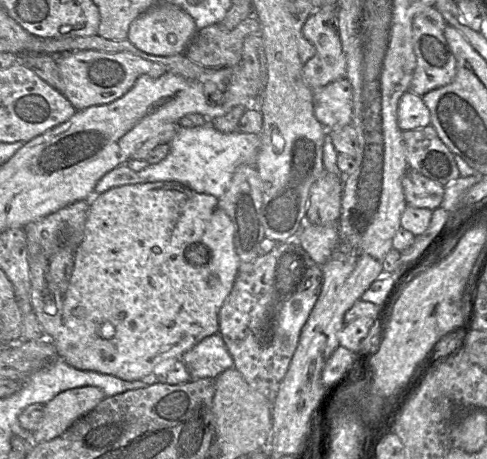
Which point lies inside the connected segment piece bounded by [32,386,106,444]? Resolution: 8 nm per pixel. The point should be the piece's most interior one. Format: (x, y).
(67, 407)

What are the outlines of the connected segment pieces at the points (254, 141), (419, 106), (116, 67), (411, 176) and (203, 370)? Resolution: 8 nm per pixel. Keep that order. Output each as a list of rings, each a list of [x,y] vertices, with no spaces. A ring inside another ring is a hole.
[[[211,120],[207,122],[210,124],[197,128],[178,127],[175,137],[169,143],[168,155],[157,164],[148,165],[141,171],[133,171],[126,163],[109,171],[97,182],[94,195],[124,185],[175,181],[198,193],[222,197],[238,166],[255,165],[260,137],[238,131],[221,133],[212,126]]]
[[[410,91],[401,96],[398,102],[397,122],[402,131],[431,125],[430,111],[421,96]]]
[[[75,51],[58,56],[57,64],[63,81],[63,95],[76,111],[119,99],[133,87],[141,75],[156,79],[167,73],[162,64],[150,62],[129,52]]]
[[[411,168],[402,177],[402,187],[407,205],[433,211],[443,201],[444,186]]]
[[[217,333],[208,336],[184,353],[181,360],[192,379],[214,378],[234,366],[234,360]]]

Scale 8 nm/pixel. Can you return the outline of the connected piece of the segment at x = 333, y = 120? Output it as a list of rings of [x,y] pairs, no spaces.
[[[344,77],[314,90],[313,108],[326,131],[337,131],[351,124],[352,86],[348,79]]]

